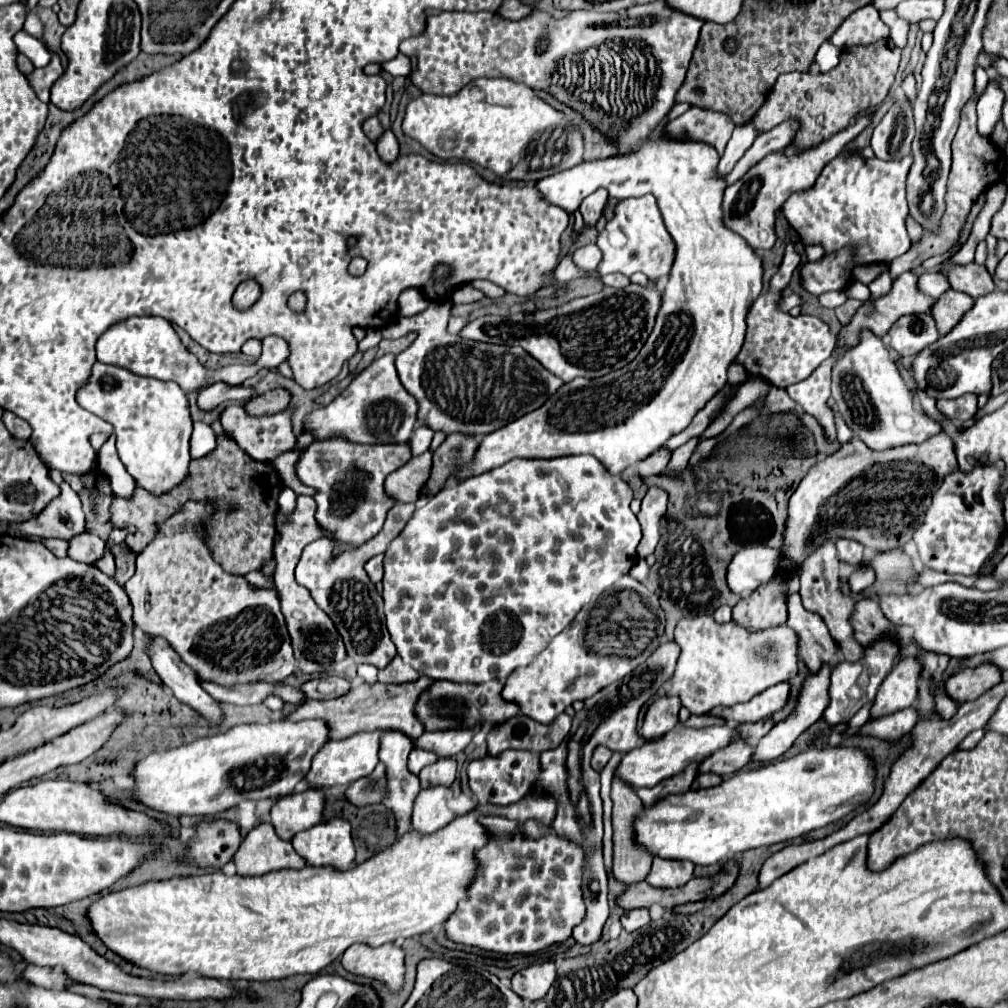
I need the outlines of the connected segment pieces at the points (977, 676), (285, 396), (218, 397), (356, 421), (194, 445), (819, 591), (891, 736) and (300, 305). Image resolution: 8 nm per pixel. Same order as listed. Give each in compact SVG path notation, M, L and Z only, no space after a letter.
M985 662L975 668L963 668L957 674L949 676L945 680L945 688L953 700L967 702L979 698L983 692L991 690L999 682L1001 682L1001 668L997 664Z
M273 388L261 396L251 398L243 408L249 410L253 416L271 416L285 410L289 402L291 402L291 392L287 392L285 388Z
M215 382L213 386L209 386L207 390L203 390L199 394L199 408L201 410L211 410L211 408L219 408L223 404L229 402L245 402L251 396L255 396L257 390L253 386L225 386L223 382Z
M385 354L373 360L365 370L361 370L329 406L311 412L305 420L305 426L315 434L315 438L345 436L361 444L365 442L401 444L407 442L415 430L417 410L419 410L417 400L399 382L395 370L395 354Z
M195 422L191 434L191 458L201 458L215 448L215 432L209 424Z
M829 540L829 542L823 542L801 566L801 588L799 588L799 594L801 594L801 600L803 600L803 606L811 612L817 612L831 636L839 642L841 646L841 652L843 652L843 658L849 660L849 662L855 662L863 656L863 646L859 642L855 642L853 638L853 628L849 624L849 616L853 612L853 600L845 594L841 594L839 590L839 566L841 566L841 560L837 558L837 550L835 550L835 542Z
M909 706L905 710L899 710L897 714L889 714L885 718L875 718L865 722L857 734L859 736L877 736L883 740L899 740L903 734L911 732L915 724L921 720L917 706Z
M302 291L293 293L288 299L288 306L296 312L302 312L306 305L306 295Z

